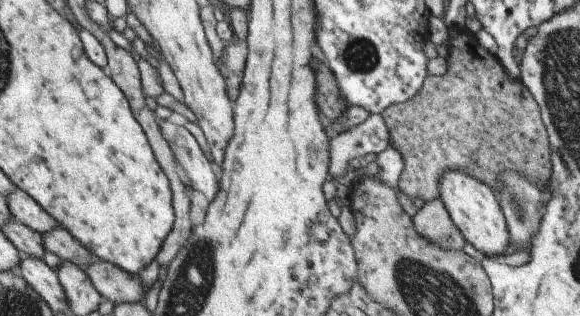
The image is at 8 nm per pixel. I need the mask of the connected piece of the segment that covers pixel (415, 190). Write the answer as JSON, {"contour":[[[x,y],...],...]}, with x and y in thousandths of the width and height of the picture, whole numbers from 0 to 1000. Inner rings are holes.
{"contour":[[[800,82],[778,85],[772,95],[772,123],[769,149],[778,149],[774,174],[771,174],[771,225],[762,237],[753,241],[733,241],[726,282],[716,294],[709,313],[697,320],[690,329],[669,332],[653,364],[660,377],[660,389],[669,415],[671,427],[671,462],[679,465],[691,487],[695,500],[695,538],[691,541],[686,570],[684,592],[686,604],[695,604],[702,623],[709,623],[721,646],[740,639],[745,630],[757,623],[757,592],[753,592],[753,573],[757,573],[757,554],[764,554],[767,541],[791,541],[791,547],[802,547],[809,560],[816,560],[819,573],[834,579],[847,598],[847,604],[857,604],[857,547],[864,547],[871,528],[874,541],[888,541],[895,554],[902,554],[912,579],[926,585],[929,598],[940,598],[943,592],[943,573],[948,560],[948,484],[947,456],[943,440],[943,421],[940,415],[936,386],[933,383],[929,339],[922,326],[922,313],[916,307],[916,294],[909,291],[902,263],[897,250],[878,250],[871,237],[872,215],[859,193],[859,187],[838,161],[822,136],[817,111],[809,101]]]}

